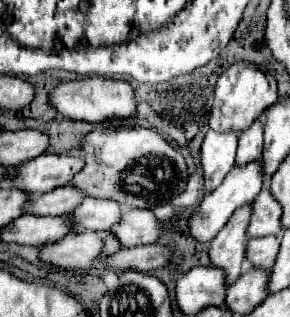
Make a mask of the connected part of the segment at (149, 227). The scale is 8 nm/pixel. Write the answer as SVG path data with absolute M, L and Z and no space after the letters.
M126 210L124 220L112 228L124 248L154 244L164 234L164 224L150 210Z

